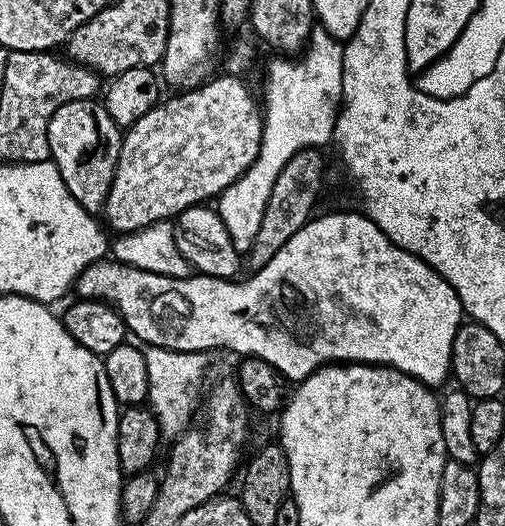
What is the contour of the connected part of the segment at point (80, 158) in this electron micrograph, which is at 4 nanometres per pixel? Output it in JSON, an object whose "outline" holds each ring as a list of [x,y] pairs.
{"outline":[[[82,98],[73,100],[69,104],[61,104],[61,108],[57,108],[57,112],[53,112],[49,120],[50,161],[54,162],[56,168],[60,170],[60,176],[73,198],[91,215],[98,215],[102,211],[105,200],[109,196],[122,143],[121,127],[113,120],[113,116],[109,116],[109,112],[105,112],[102,101],[95,98]]]}

